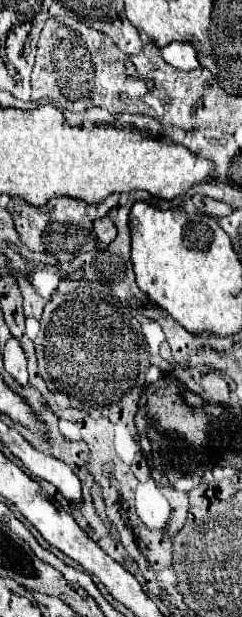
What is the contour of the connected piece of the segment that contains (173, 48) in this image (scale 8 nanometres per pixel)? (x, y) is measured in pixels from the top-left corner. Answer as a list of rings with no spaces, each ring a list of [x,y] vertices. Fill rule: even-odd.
[[[171,42],[161,48],[161,56],[177,70],[197,70],[201,64],[197,60],[197,52],[191,50],[187,42]]]

